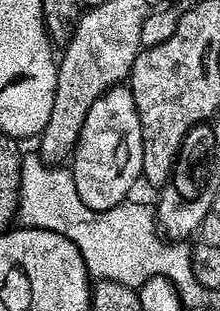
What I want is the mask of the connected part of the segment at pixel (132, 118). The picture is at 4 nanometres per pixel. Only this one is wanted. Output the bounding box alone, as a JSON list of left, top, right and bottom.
[72,84,144,210]

